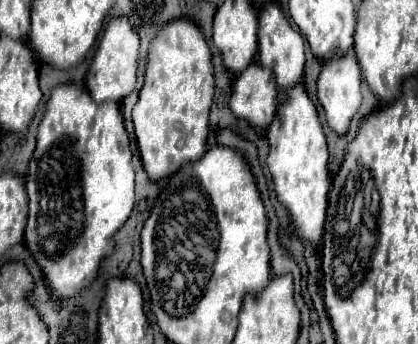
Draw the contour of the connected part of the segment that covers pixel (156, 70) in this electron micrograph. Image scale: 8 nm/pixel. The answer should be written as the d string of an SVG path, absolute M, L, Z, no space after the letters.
M182 18L168 22L152 40L146 78L134 106L134 128L144 170L152 182L172 176L182 164L206 152L208 110L214 96L214 68L210 48L200 28Z

